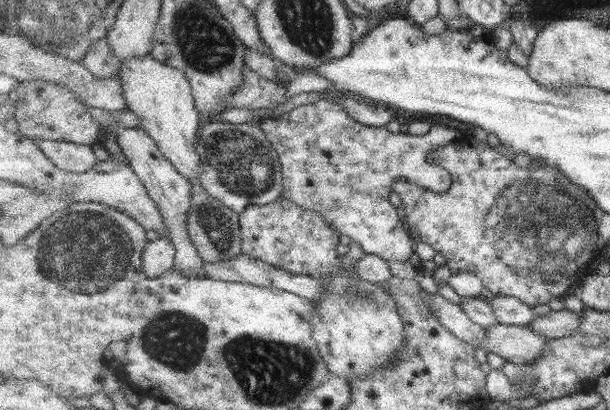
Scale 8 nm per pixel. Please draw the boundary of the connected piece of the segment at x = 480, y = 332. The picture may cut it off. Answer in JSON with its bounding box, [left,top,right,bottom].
[427,294,487,347]

